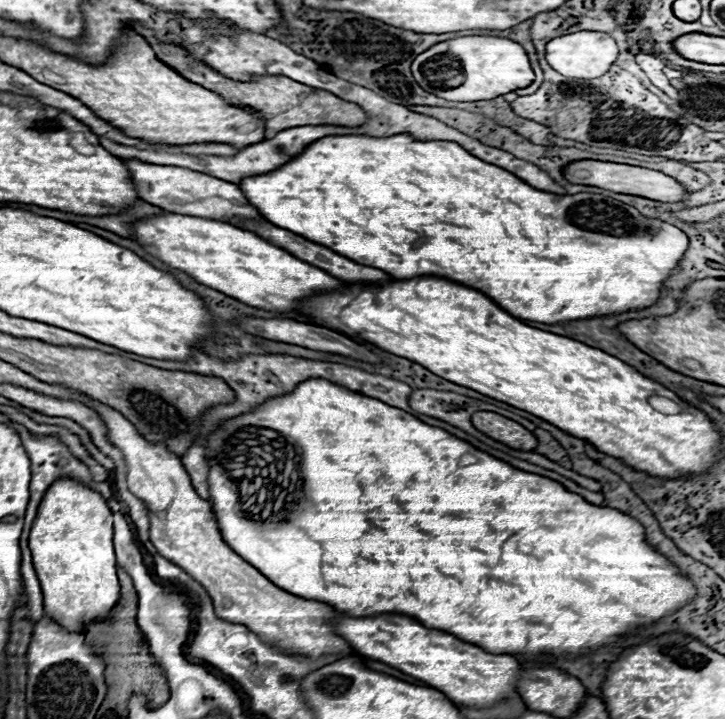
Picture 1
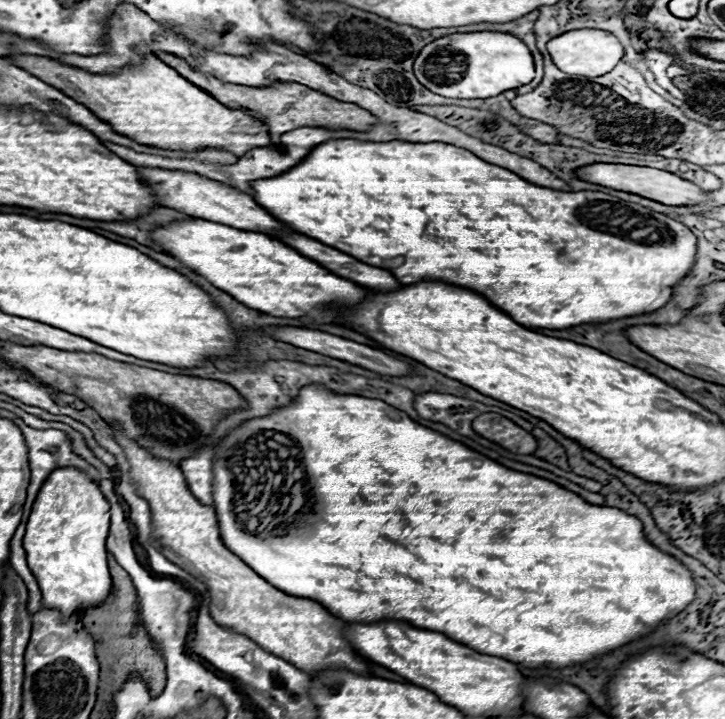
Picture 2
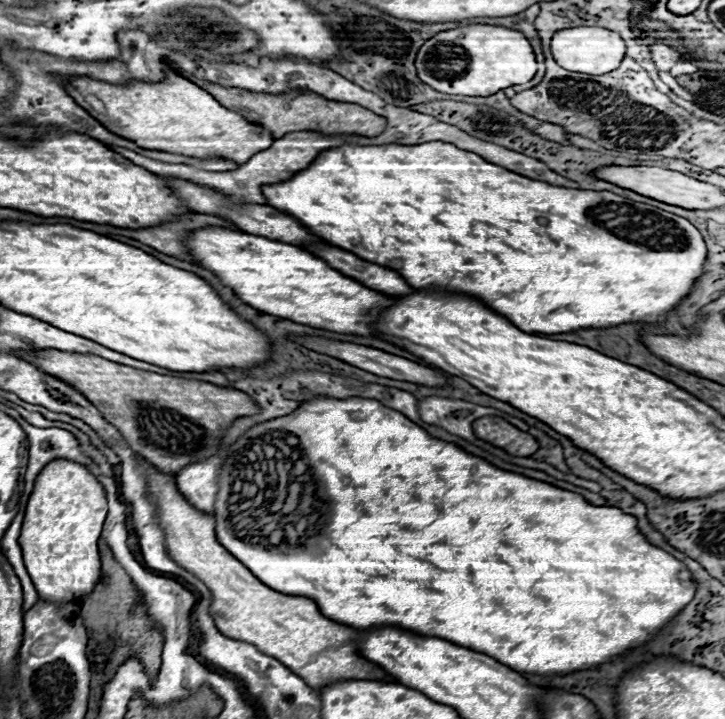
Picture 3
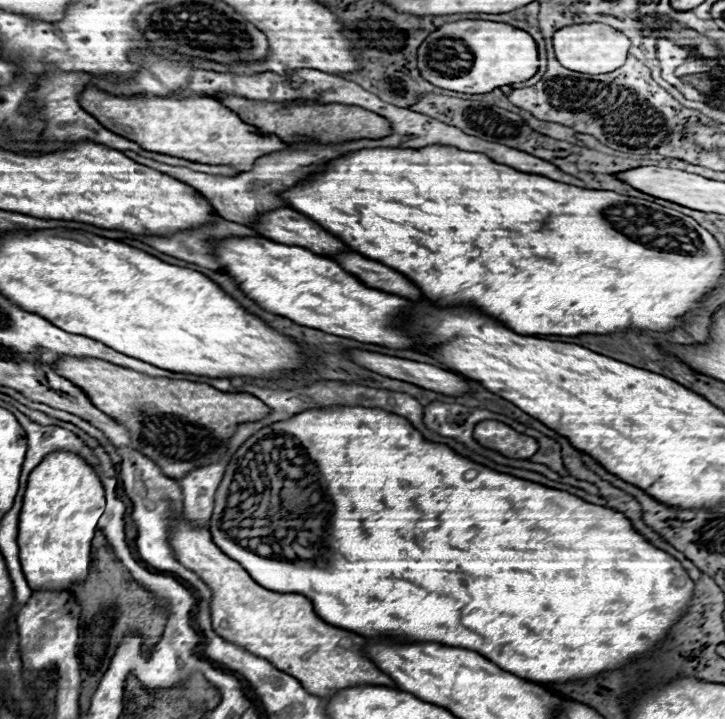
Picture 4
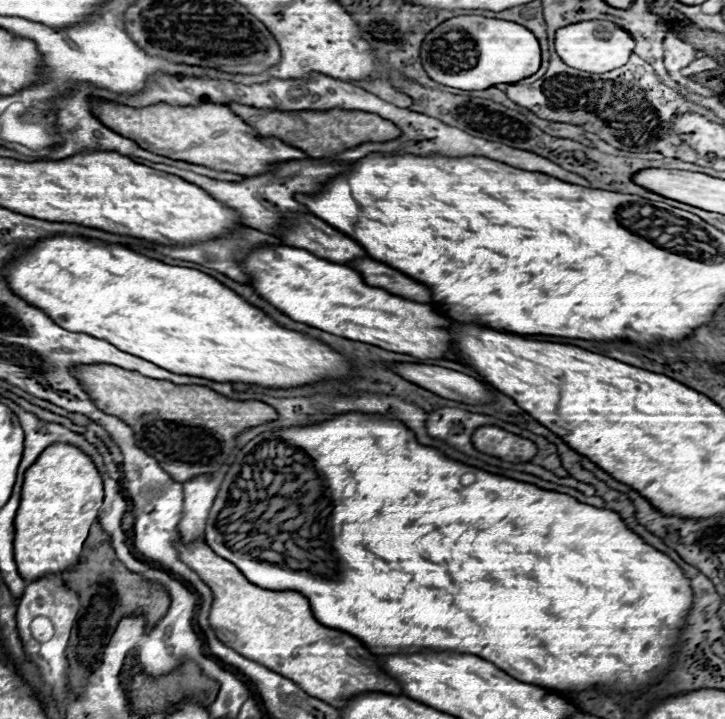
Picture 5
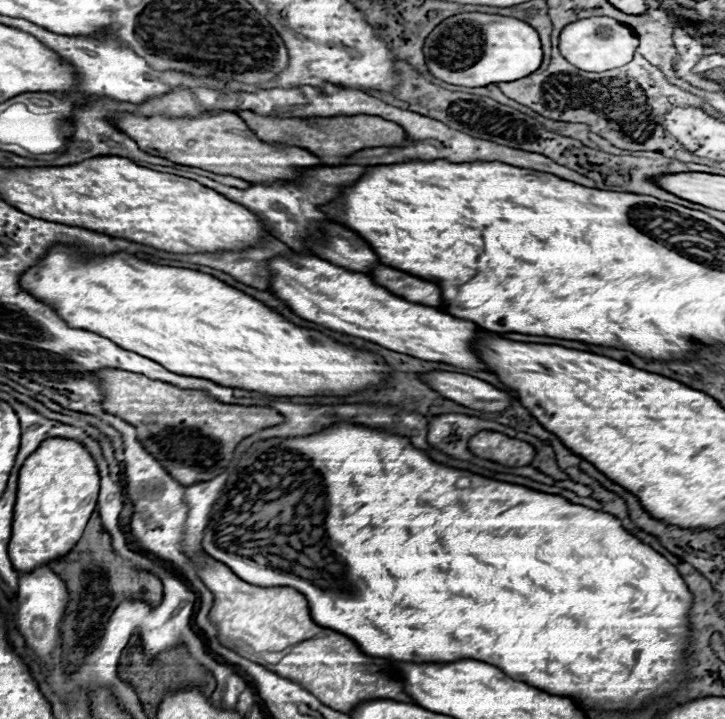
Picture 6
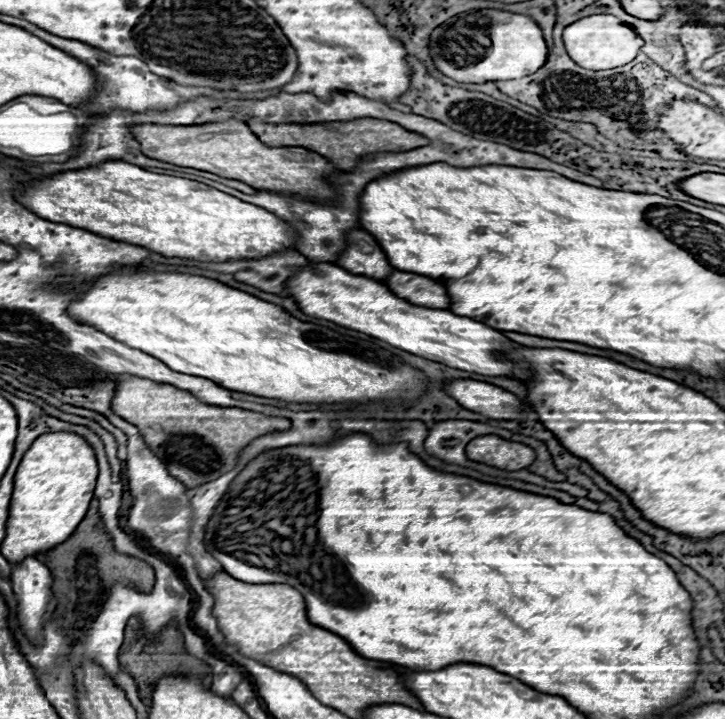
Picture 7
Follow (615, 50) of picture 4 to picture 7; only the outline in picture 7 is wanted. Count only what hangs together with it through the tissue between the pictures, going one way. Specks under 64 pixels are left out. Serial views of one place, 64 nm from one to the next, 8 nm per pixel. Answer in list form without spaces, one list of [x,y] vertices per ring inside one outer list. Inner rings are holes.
[[[596,14],[596,16],[582,18],[574,24],[570,24],[564,30],[562,38],[564,38],[566,52],[570,54],[570,58],[586,70],[610,70],[610,68],[624,66],[624,64],[632,62],[636,58],[638,50],[644,46],[644,42],[638,40],[640,36],[628,24],[624,24],[622,20],[618,20],[616,16],[610,16],[610,14]]]

